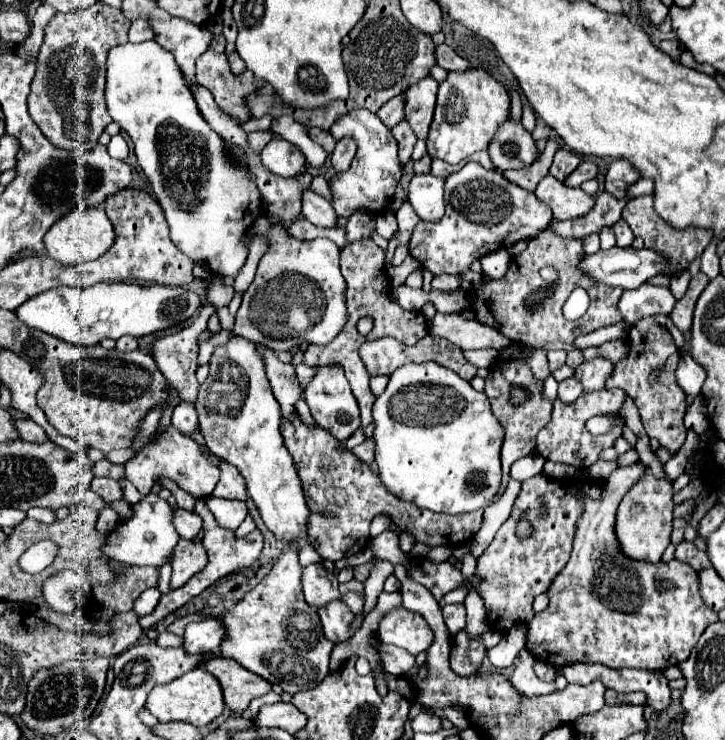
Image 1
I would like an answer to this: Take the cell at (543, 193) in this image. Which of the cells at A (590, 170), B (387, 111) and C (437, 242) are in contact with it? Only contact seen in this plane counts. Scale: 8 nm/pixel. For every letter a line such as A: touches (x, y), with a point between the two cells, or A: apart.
A: touches (570, 186)
B: apart
C: touches (544, 204)

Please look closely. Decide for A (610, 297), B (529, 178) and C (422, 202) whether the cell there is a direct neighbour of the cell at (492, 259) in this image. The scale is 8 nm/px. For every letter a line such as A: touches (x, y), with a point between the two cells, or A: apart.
A: touches (501, 276)
B: apart
C: apart

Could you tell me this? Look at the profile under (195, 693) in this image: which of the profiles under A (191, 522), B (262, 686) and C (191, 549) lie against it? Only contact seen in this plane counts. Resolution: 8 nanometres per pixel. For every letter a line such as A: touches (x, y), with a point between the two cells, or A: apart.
A: apart
B: touches (216, 680)
C: apart

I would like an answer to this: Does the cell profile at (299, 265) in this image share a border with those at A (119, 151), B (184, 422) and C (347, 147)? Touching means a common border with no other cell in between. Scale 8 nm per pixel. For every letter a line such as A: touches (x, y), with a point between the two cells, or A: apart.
A: apart
B: apart
C: apart

